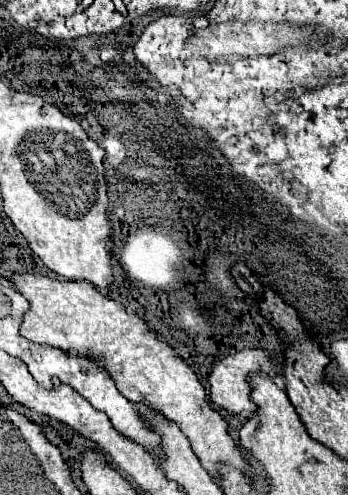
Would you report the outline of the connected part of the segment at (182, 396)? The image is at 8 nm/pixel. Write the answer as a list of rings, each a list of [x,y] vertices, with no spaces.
[[[15,272],[11,276],[11,286],[29,300],[29,310],[21,324],[21,334],[27,340],[55,346],[69,356],[85,356],[99,362],[115,380],[117,390],[123,396],[131,402],[145,402],[179,424],[181,432],[189,438],[193,452],[211,476],[217,476],[217,462],[221,460],[247,474],[249,464],[241,452],[237,452],[233,438],[227,434],[227,422],[207,402],[203,384],[177,352],[169,344],[161,342],[139,316],[127,314],[119,302],[103,296],[89,282]]]

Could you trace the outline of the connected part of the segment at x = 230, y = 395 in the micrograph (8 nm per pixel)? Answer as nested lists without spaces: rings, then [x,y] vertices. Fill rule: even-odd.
[[[243,348],[243,350],[235,352],[235,354],[229,354],[227,358],[219,360],[213,366],[213,372],[209,376],[211,402],[215,402],[217,406],[225,408],[231,414],[241,414],[241,412],[255,414],[257,412],[257,404],[251,400],[251,382],[249,382],[249,376],[255,370],[263,370],[263,374],[271,376],[273,368],[275,368],[273,356],[271,356],[269,350],[263,350],[263,348]]]

